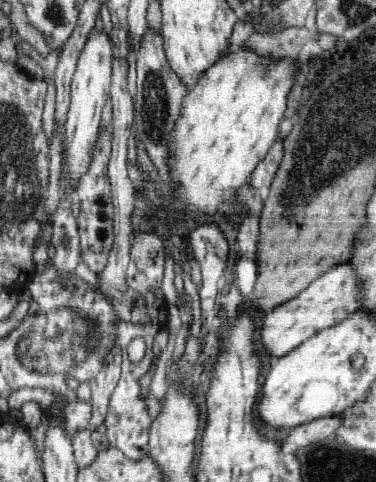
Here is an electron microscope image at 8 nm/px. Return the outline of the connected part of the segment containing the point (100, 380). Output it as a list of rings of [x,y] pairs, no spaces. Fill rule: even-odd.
[[[116,347],[110,352],[111,357],[106,357],[102,368],[99,370],[97,375],[88,377],[89,386],[92,389],[92,416],[90,418],[89,426],[90,432],[94,431],[100,424],[105,422],[108,412],[108,403],[110,398],[113,396],[114,390],[116,389],[116,384],[121,375],[121,362],[122,359],[118,356],[118,347]]]

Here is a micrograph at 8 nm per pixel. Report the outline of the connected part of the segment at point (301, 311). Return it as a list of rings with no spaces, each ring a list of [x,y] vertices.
[[[351,262],[336,264],[318,276],[298,296],[276,306],[262,320],[258,342],[262,352],[267,352],[270,358],[278,359],[286,356],[300,347],[306,340],[315,336],[321,330],[334,327],[359,307],[359,282],[351,268]]]

